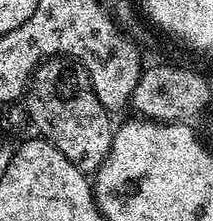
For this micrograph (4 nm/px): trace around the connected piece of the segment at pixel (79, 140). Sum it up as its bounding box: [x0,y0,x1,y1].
[25,57,111,172]

